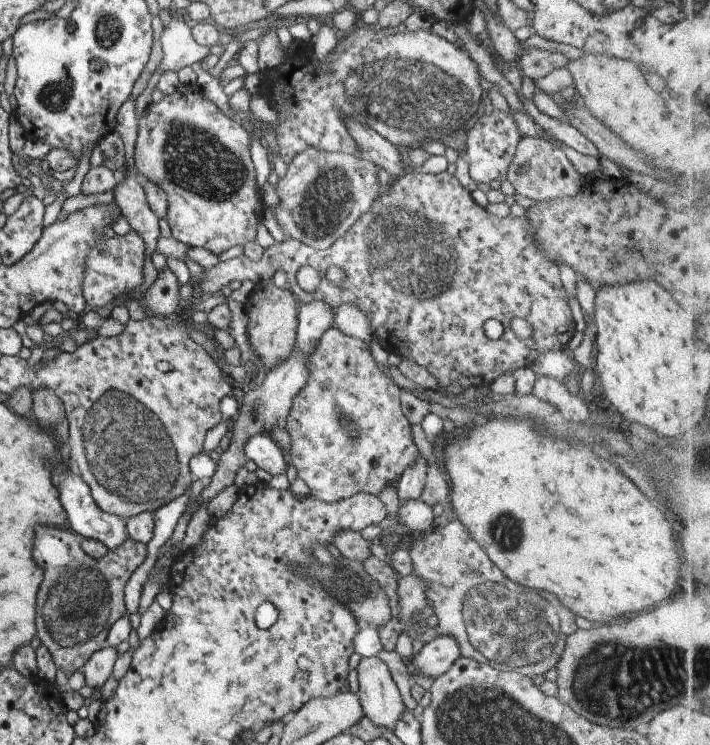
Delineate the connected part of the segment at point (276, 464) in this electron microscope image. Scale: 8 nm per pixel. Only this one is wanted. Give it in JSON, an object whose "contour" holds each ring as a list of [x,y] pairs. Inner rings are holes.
{"contour":[[[271,434],[252,435],[246,443],[245,451],[249,460],[264,469],[266,472],[276,475],[284,475],[288,464],[284,460],[284,454]]]}

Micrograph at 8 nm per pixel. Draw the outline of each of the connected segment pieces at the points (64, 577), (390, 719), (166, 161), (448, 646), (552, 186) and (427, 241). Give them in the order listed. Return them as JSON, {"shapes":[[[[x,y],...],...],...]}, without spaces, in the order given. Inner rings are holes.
{"shapes":[[[[48,527],[35,530],[34,560],[44,570],[44,580],[37,594],[37,615],[35,625],[37,636],[52,655],[54,664],[66,674],[81,671],[92,655],[107,646],[107,634],[112,625],[126,613],[125,586],[133,572],[144,562],[147,555],[147,545],[130,538],[118,547],[116,551],[108,551],[104,558],[95,559],[88,556],[76,533],[60,527]]],[[[375,656],[363,657],[357,667],[359,696],[364,714],[374,725],[393,728],[407,712],[400,690],[386,664]]],[[[180,85],[179,90],[150,105],[146,116],[138,119],[132,163],[142,177],[158,184],[167,194],[166,219],[176,240],[187,244],[188,248],[200,246],[216,255],[236,244],[245,245],[255,240],[263,200],[256,187],[256,171],[250,157],[251,141],[239,120],[224,115],[195,85]]],[[[442,635],[425,638],[423,648],[408,663],[410,668],[413,668],[412,672],[417,672],[423,677],[437,679],[439,676],[445,675],[460,656],[456,639],[450,635]]],[[[524,136],[520,139],[508,169],[507,179],[518,194],[538,202],[575,197],[586,184],[584,177],[568,160],[566,153],[540,136]]],[[[414,170],[411,172],[407,171],[405,174],[402,174],[400,179],[384,187],[380,197],[374,200],[370,210],[367,210],[362,214],[362,216],[350,227],[350,230],[342,236],[342,238],[335,240],[334,244],[329,249],[313,249],[308,245],[302,244],[300,240],[289,237],[282,243],[275,242],[273,245],[270,245],[264,250],[262,258],[259,261],[254,262],[243,254],[236,258],[221,262],[211,269],[204,270],[208,275],[208,279],[203,278],[202,283],[200,284],[202,292],[208,296],[212,294],[216,295],[217,293],[226,291],[232,280],[243,281],[248,279],[252,280],[257,286],[260,282],[272,281],[272,277],[276,274],[277,270],[284,270],[287,274],[287,281],[290,283],[291,291],[296,298],[298,298],[300,304],[305,305],[312,301],[326,301],[326,304],[329,304],[329,307],[335,313],[338,308],[346,302],[355,304],[362,310],[362,312],[364,312],[364,314],[366,314],[366,318],[370,320],[374,340],[378,340],[389,353],[394,352],[400,356],[404,356],[404,358],[409,358],[416,362],[416,364],[422,366],[422,368],[426,368],[442,387],[450,386],[450,384],[458,384],[458,386],[462,386],[462,388],[465,389],[468,387],[477,387],[482,384],[490,385],[493,380],[496,380],[503,374],[508,372],[514,373],[515,370],[518,370],[519,368],[531,366],[545,351],[557,351],[558,349],[563,350],[566,348],[568,342],[570,342],[570,339],[574,336],[576,327],[574,318],[572,317],[572,311],[568,305],[569,296],[564,288],[564,280],[562,280],[560,276],[559,266],[539,249],[537,240],[535,239],[535,233],[537,232],[535,226],[526,216],[517,217],[510,214],[505,217],[497,217],[496,215],[489,213],[484,207],[478,205],[474,199],[472,199],[470,194],[471,192],[466,190],[466,188],[460,184],[456,175],[449,174],[447,171],[443,171],[439,174],[422,173]],[[332,265],[343,268],[343,271],[346,273],[347,279],[342,287],[333,285],[328,282],[326,278],[328,267]],[[303,266],[314,267],[320,272],[320,286],[318,287],[318,290],[315,290],[310,294],[304,292],[296,282],[296,273]],[[490,318],[500,320],[505,328],[503,336],[498,340],[488,339],[482,331],[482,325],[486,320],[490,320]],[[513,319],[524,319],[534,329],[532,336],[529,336],[527,339],[519,340],[511,330]]]]}

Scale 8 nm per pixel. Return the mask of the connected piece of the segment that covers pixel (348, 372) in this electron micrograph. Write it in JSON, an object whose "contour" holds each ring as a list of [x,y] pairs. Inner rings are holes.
{"contour":[[[332,327],[325,330],[318,341],[316,348],[307,356],[309,375],[306,384],[292,399],[292,406],[289,415],[287,416],[287,424],[285,428],[291,436],[290,458],[292,458],[292,464],[297,470],[297,477],[302,478],[302,480],[306,482],[314,497],[325,503],[337,503],[339,500],[350,498],[358,493],[370,493],[378,496],[386,486],[396,487],[403,472],[414,465],[417,459],[422,456],[413,439],[412,424],[400,409],[400,392],[402,388],[392,382],[388,376],[382,374],[374,357],[370,355],[370,348],[368,348],[366,343],[366,341],[361,339],[346,336],[344,333],[337,329],[333,329]],[[304,434],[306,434],[306,438],[308,438],[308,442],[310,442],[308,446],[310,446],[314,452],[302,454],[302,450],[304,450],[304,448],[302,448],[302,438],[304,438]]]}

